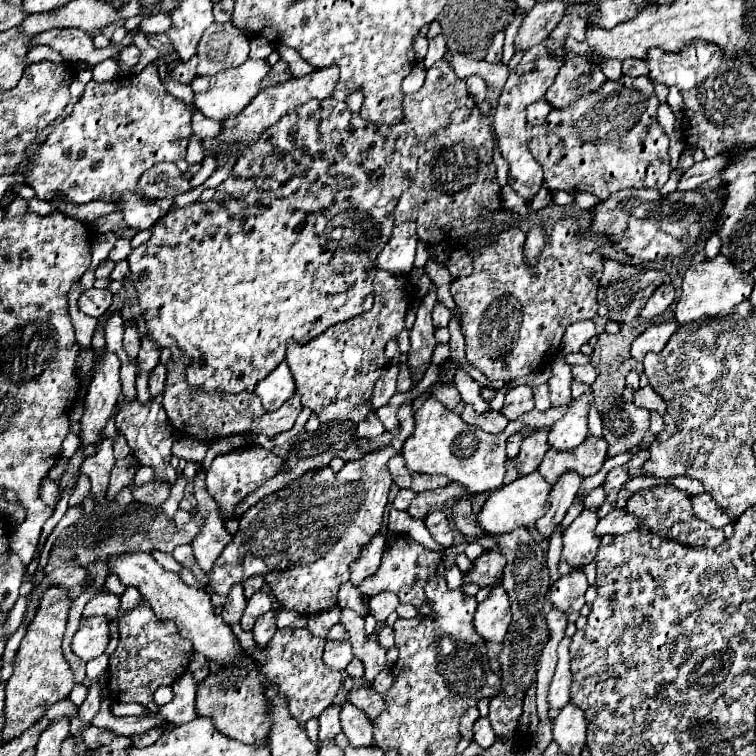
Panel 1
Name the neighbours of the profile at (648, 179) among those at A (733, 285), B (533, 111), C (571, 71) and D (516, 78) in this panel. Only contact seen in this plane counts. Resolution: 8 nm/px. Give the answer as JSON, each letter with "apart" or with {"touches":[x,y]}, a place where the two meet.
{"A":"apart","B":{"touches":[543,121]},"C":{"touches":[580,98]},"D":{"touches":[532,155]}}

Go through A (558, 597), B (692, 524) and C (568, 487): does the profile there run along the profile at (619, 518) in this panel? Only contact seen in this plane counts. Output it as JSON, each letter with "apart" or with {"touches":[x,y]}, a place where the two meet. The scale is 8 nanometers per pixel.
{"A":"apart","B":{"touches":[632,517]},"C":"apart"}

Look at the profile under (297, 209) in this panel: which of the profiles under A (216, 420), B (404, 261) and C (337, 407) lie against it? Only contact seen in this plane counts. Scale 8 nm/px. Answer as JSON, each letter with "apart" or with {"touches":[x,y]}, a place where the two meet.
{"A":{"touches":[201,389]},"B":{"touches":[383,248]},"C":{"touches":[333,324]}}

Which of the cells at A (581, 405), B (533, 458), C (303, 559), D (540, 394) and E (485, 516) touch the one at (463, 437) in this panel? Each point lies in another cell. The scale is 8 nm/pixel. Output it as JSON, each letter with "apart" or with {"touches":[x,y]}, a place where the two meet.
{"A":{"touches":[563,415]},"B":{"touches":[534,428]},"C":{"touches":[410,434]},"D":{"touches":[540,410]},"E":{"touches":[495,490]}}

